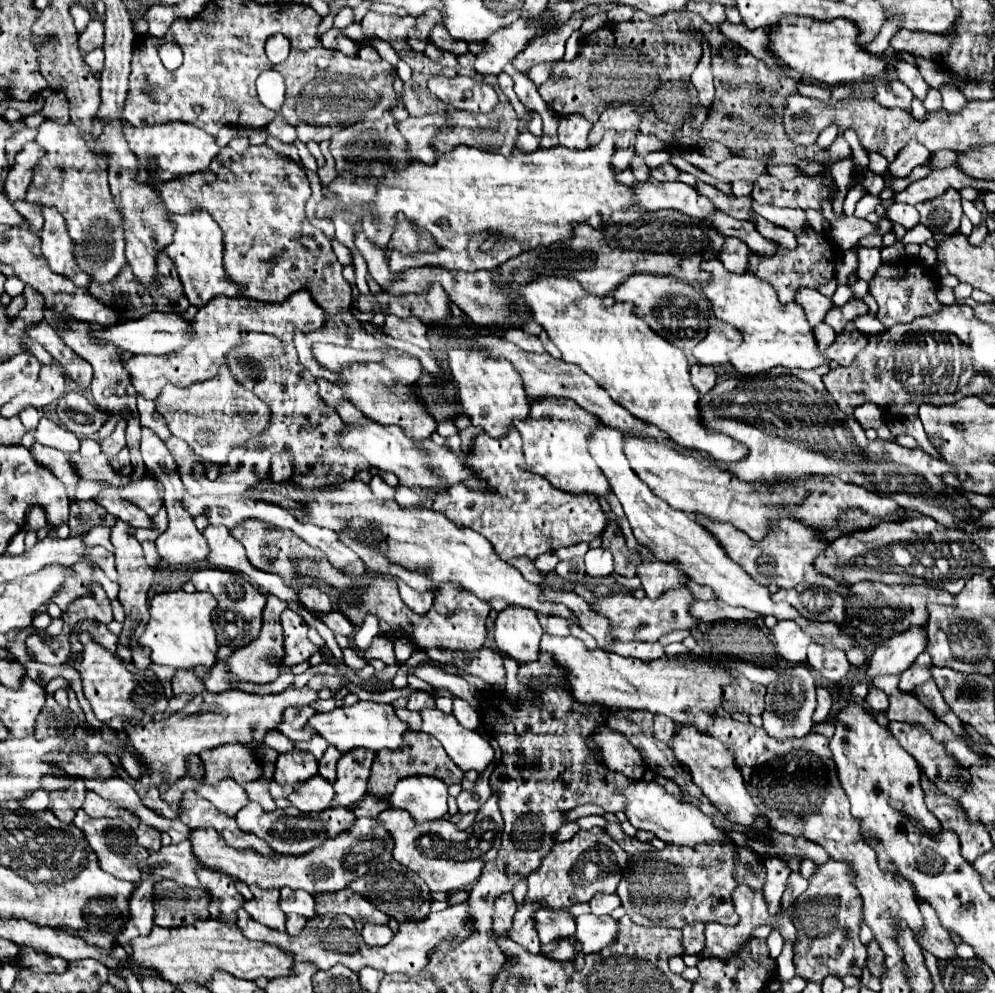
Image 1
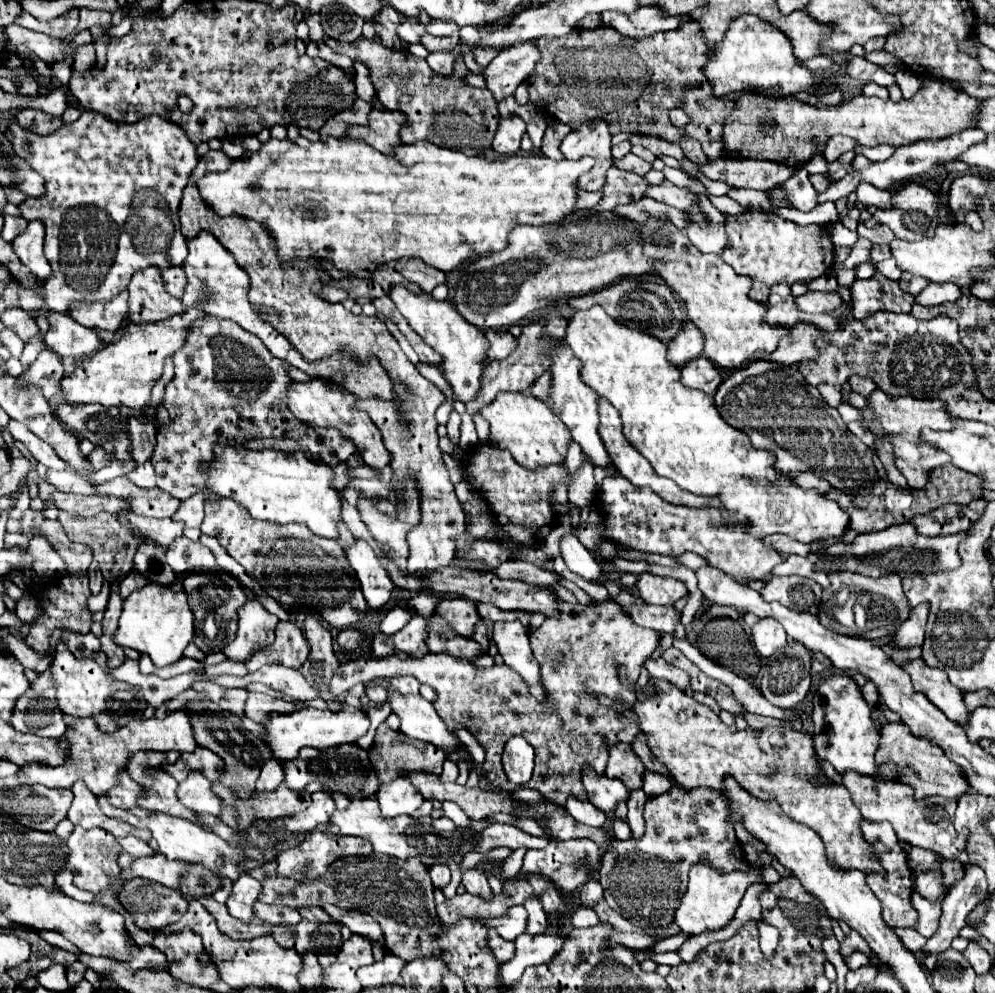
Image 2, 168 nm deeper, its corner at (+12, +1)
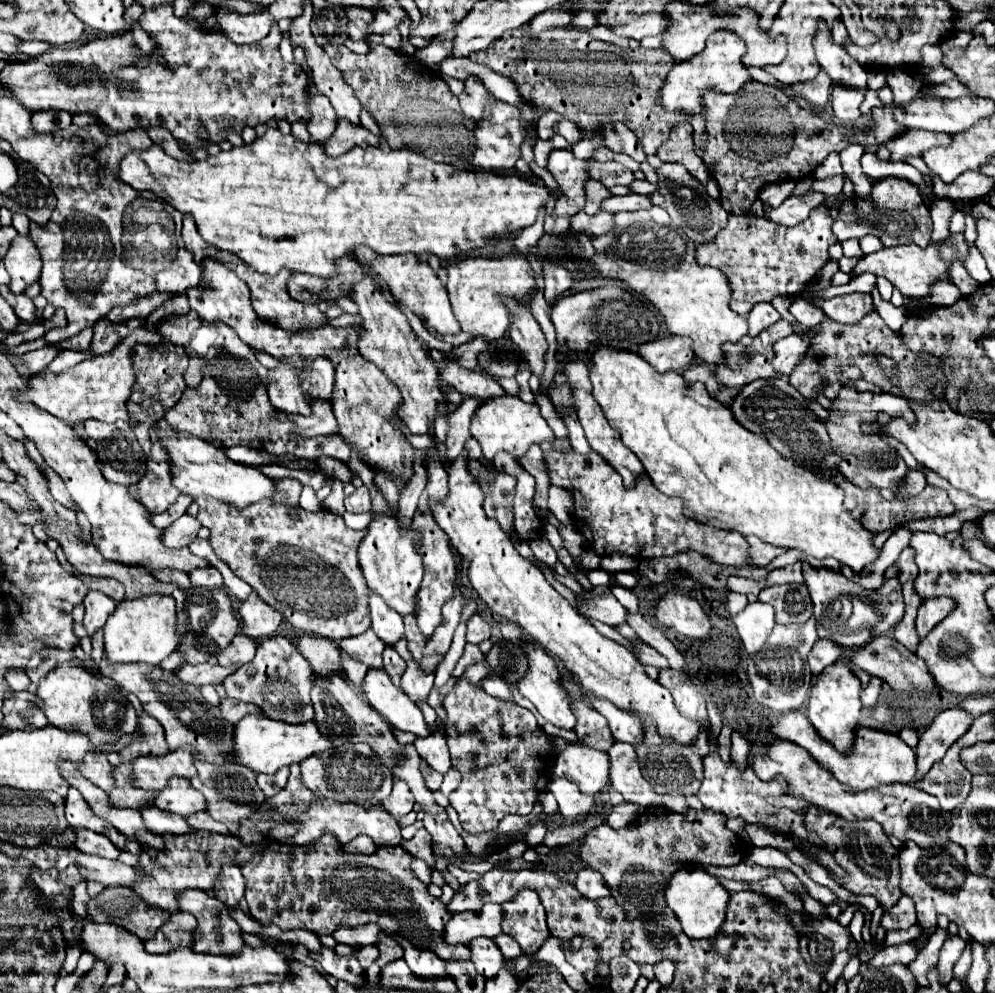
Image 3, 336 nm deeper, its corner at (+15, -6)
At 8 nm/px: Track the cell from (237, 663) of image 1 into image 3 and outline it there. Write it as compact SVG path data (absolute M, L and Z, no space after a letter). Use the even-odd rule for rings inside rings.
M252 593L246 601L240 603L238 613L242 617L240 635L252 641L262 641L272 637L282 621L282 615L276 609L272 609L268 603L264 603L256 593ZM244 609L248 609L248 615L244 613Z

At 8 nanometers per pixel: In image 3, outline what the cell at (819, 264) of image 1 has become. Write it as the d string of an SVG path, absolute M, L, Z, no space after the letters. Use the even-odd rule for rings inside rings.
M822 205L796 227L782 227L754 213L730 215L728 225L712 243L696 245L696 261L720 269L732 285L732 311L746 315L760 301L772 301L776 295L798 297L830 259L828 247L838 239L832 233L832 217Z

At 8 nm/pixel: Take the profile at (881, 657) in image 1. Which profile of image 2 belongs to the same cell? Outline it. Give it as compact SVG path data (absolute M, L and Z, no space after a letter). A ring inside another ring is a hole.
M929 602L915 606L911 610L911 616L907 618L907 622L901 624L901 628L895 632L893 644L899 646L899 648L921 646L923 644L923 636L925 636L925 624L927 624L929 610L931 610Z

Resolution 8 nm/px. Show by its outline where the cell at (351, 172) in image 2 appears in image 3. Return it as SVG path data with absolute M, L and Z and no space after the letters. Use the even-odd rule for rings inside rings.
M268 129L262 137L258 137L252 147L244 145L244 147L234 147L232 151L222 151L216 157L208 157L204 161L178 161L168 157L158 145L152 145L146 151L134 151L128 153L122 161L120 161L120 173L118 177L132 185L134 189L148 189L154 191L160 199L168 201L174 209L178 209L180 213L190 213L196 219L196 227L198 233L202 235L202 239L222 251L230 251L236 253L242 261L246 261L248 265L252 265L256 271L260 273L270 273L270 275L278 275L278 271L282 267L290 269L290 271L302 271L314 277L324 277L324 279L336 279L338 277L338 267L336 261L346 257L346 251L352 251L354 247L366 245L372 251L376 251L378 255L404 255L404 253L416 253L422 255L426 251L434 253L438 259L452 259L458 253L464 251L472 251L472 249L482 249L486 247L496 235L506 235L506 233L516 233L526 229L528 225L534 223L540 207L544 207L550 197L558 199L560 197L560 189L552 191L548 185L544 185L540 179L536 177L522 177L522 175L496 175L496 173L488 173L488 171L464 171L464 169L456 169L452 165L446 163L436 163L428 157L424 157L422 153L414 151L414 149L382 149L382 147L354 147L348 153L340 155L340 157L330 157L324 147L320 143L304 143L298 141L294 135L284 135L280 133L280 129Z

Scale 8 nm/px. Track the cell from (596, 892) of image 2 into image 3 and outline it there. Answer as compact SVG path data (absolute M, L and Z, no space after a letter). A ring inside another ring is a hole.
M582 869L578 873L574 885L588 899L598 899L598 897L608 897L610 895L608 887L604 887L606 883L602 881L602 877L596 871L592 871L592 869Z

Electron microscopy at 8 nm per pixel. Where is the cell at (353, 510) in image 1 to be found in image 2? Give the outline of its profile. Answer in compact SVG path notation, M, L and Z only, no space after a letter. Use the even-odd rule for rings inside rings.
M223 442L213 444L213 454L215 458L201 470L209 492L237 500L257 520L267 520L273 524L305 524L317 536L337 538L341 524L341 492L331 486L331 466L315 464L301 452L249 452L241 446Z

